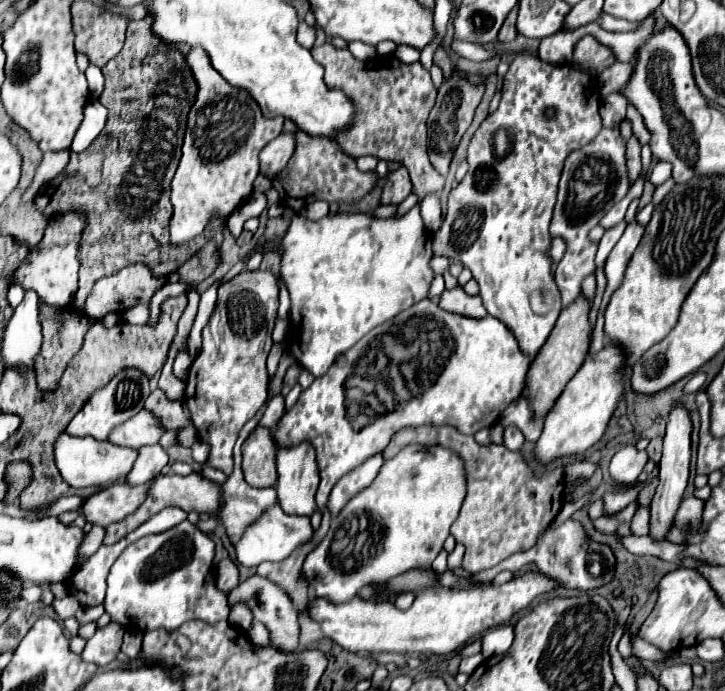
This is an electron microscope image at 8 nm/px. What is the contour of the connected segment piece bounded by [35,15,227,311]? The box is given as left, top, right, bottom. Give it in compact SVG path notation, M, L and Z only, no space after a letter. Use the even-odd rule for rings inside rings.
M147 15L141 21L131 21L127 29L127 39L117 57L113 57L101 71L105 75L105 89L101 95L101 103L109 109L107 119L107 135L101 133L89 149L83 153L71 155L67 167L49 181L41 193L37 193L35 203L47 215L61 215L67 211L77 211L87 217L87 227L81 239L81 269L79 269L79 289L75 293L73 305L81 311L81 303L85 303L93 283L105 275L117 273L121 267L131 263L145 263L151 267L153 275L171 275L175 273L195 251L203 247L205 241L215 239L219 245L223 241L223 217L213 217L209 227L189 243L173 245L169 239L169 219L173 215L169 201L169 183L173 179L173 169L181 159L181 145L187 127L187 113L197 97L197 81L181 55L181 51L169 51L159 35L151 29L153 19Z

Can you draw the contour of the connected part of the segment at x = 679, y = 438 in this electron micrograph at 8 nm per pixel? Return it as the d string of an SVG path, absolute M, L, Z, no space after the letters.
M675 403L667 417L667 429L663 437L663 457L659 461L659 469L661 469L659 487L651 501L651 537L659 541L665 539L665 533L673 525L673 517L683 499L683 491L687 487L689 461L691 461L691 429L693 429L693 423L691 423L689 411L681 403Z

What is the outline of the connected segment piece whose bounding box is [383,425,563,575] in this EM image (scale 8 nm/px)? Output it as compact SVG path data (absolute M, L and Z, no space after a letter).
M405 427L393 435L389 447L383 451L385 459L397 455L405 445L443 445L465 459L467 469L467 497L463 501L461 513L451 527L451 535L457 543L465 545L465 557L461 569L471 575L491 569L513 553L531 549L539 533L553 521L553 495L555 487L563 487L563 469L551 469L543 477L557 477L541 481L532 479L535 475L531 465L523 459L519 451L509 451L503 445L479 445L473 435L463 435L455 427Z

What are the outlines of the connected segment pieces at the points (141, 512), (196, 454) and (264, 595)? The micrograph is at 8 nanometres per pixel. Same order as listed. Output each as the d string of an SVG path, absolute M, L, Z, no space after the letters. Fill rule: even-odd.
M191 473L187 477L179 477L179 475L157 475L149 487L149 493L147 493L147 499L145 503L135 511L131 513L129 517L125 517L123 521L119 523L113 523L109 527L105 527L105 539L103 539L103 545L113 545L117 543L121 537L125 537L129 531L137 529L141 523L145 523L149 517L153 517L155 513L159 513L161 509L165 507L179 507L183 511L197 511L197 513L209 513L213 515L213 507L217 507L217 485L219 483L213 483L213 481L207 481L203 479L199 473Z
M195 441L191 449L193 449L193 461L203 465L209 459L209 445L205 445L203 441Z
M253 575L251 579L243 581L239 587L235 587L229 595L229 605L235 605L237 601L249 603L255 621L263 623L269 631L269 645L283 651L283 653L297 653L299 651L299 621L297 621L297 609L293 607L289 595L281 591L279 587L273 587L267 579L261 579L259 575Z

